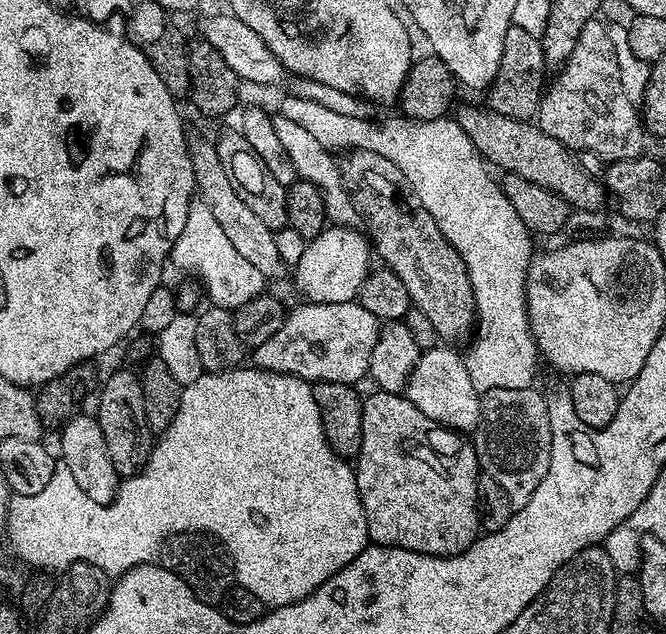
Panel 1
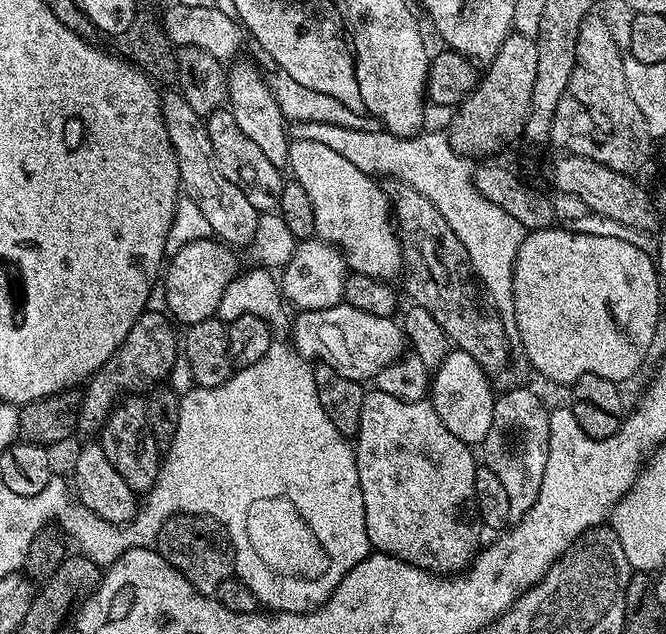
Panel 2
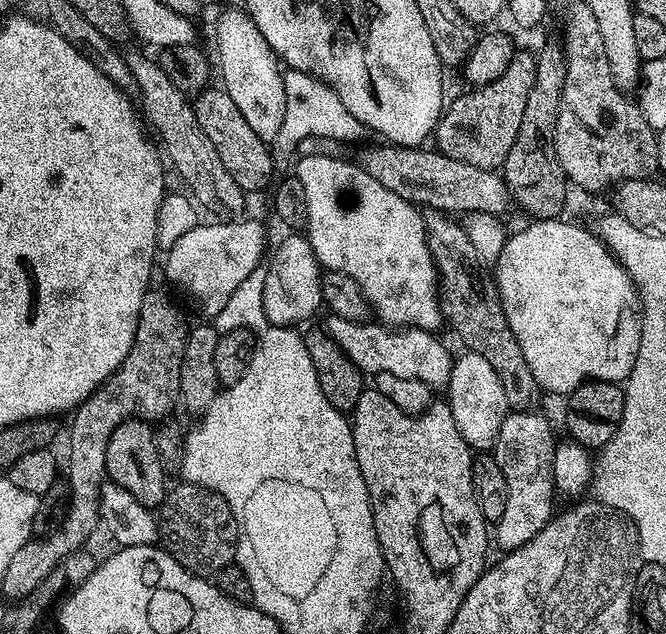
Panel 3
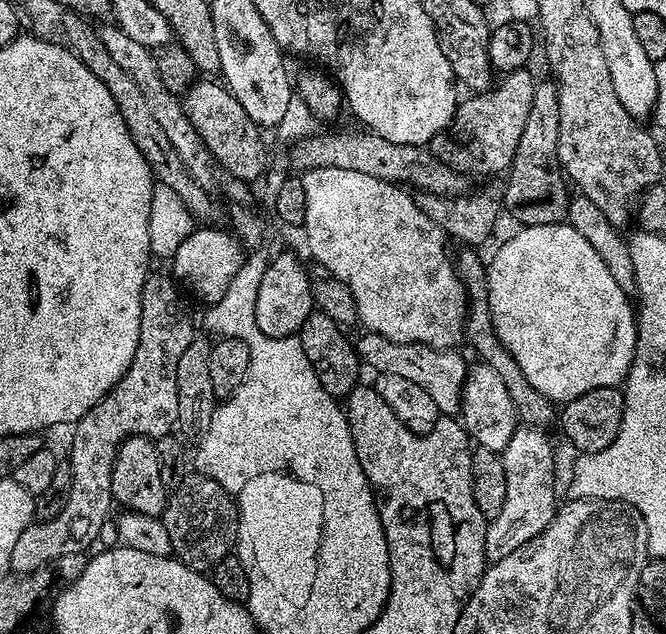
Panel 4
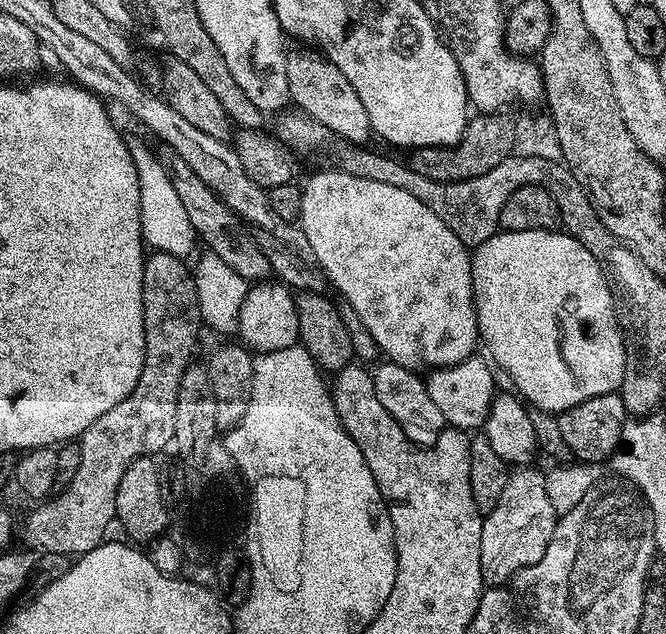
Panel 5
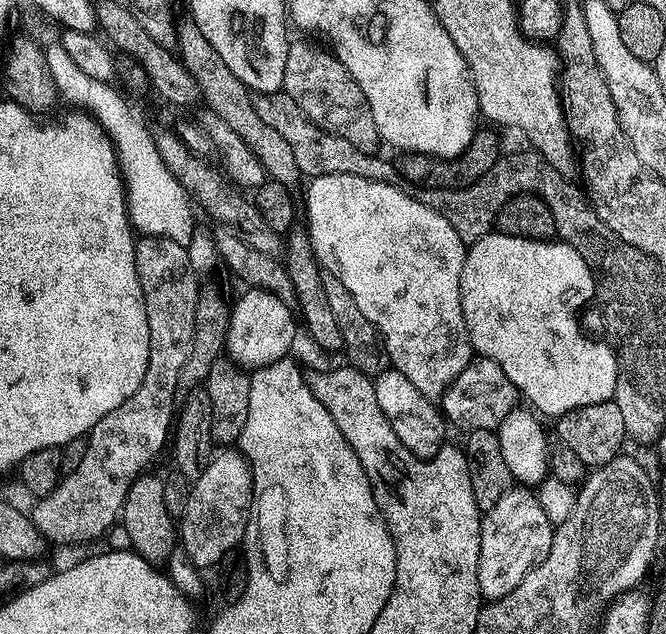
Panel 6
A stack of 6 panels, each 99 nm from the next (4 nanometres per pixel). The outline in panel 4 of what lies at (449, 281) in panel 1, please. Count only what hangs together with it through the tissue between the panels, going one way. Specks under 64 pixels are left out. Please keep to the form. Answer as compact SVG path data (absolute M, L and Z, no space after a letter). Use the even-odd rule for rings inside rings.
M464 246L459 250L460 253L455 253L454 263L460 281L464 284L464 290L468 294L468 317L464 320L464 334L467 343L472 343L473 350L480 355L477 357L500 375L506 390L510 393L510 402L514 402L517 417L527 427L541 430L551 429L551 424L553 427L558 420L557 405L548 400L546 394L538 394L538 390L534 390L534 386L530 386L526 374L522 374L522 366L518 366L518 362L514 362L514 358L506 350L506 346L502 346L502 342L494 330L488 301L488 269L485 261L483 259L480 261L480 256L476 253L479 251L473 250L471 247Z

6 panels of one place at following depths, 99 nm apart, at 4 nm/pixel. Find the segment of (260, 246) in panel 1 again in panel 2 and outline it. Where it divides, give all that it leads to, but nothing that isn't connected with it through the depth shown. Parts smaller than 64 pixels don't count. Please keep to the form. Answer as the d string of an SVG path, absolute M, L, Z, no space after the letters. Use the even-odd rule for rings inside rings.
M168 91L163 93L160 109L166 122L166 134L170 138L170 146L180 167L180 186L183 195L193 200L198 210L202 210L206 222L210 222L213 237L219 238L228 246L251 245L256 239L261 213L256 212L254 206L250 206L246 194L242 194L237 184L230 182L230 178L222 174L220 163L214 154L214 146L210 146L210 134L205 117L199 116L194 111L180 91Z

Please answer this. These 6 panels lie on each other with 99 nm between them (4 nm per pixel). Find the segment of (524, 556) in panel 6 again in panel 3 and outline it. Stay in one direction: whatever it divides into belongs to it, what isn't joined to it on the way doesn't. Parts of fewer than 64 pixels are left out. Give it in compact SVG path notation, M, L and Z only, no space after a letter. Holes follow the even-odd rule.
M536 410L509 411L502 422L494 449L498 470L502 470L506 478L506 510L494 524L494 540L501 544L501 549L520 548L553 519L552 463L557 443L557 437L552 437L552 428L547 418L539 416Z

